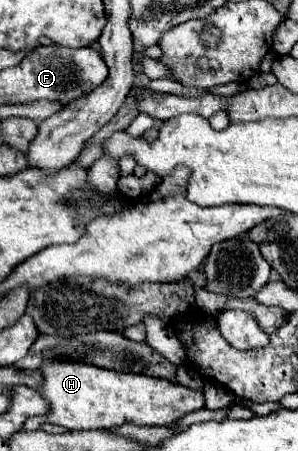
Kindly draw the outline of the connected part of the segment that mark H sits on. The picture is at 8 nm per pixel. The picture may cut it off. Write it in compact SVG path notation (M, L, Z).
M44 360L42 366L44 374L44 386L40 394L50 402L50 414L48 416L34 416L24 422L24 430L38 430L42 422L60 424L68 430L110 430L122 424L136 424L136 426L168 426L186 416L188 412L204 408L204 394L200 390L192 390L174 382L168 382L164 378L148 378L144 374L122 374L114 370L96 368L90 364L80 362L62 362L62 360Z

